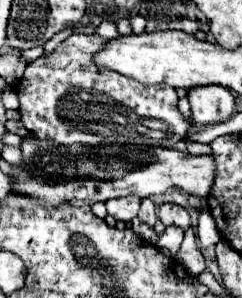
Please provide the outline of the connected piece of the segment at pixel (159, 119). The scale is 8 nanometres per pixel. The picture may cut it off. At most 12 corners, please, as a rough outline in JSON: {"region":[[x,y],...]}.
{"region":[[74,34],[16,84],[22,124],[60,146],[172,148],[190,122]]}

